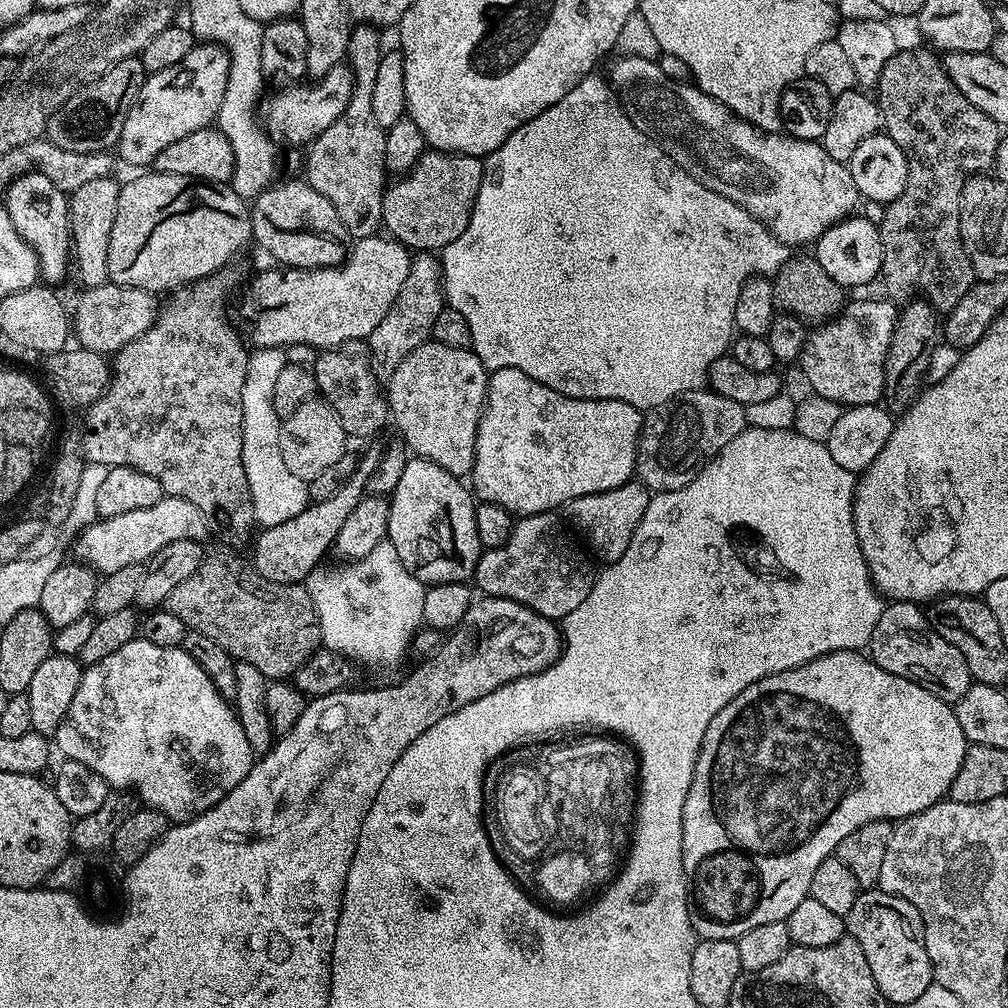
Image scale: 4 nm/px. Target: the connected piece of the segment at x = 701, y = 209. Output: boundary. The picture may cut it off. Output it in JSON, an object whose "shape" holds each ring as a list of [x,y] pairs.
{"shape":[[[596,74],[585,76],[561,100],[554,102],[554,106],[542,110],[542,114],[538,114],[538,118],[530,118],[530,122],[518,126],[518,130],[514,130],[514,134],[510,134],[510,138],[506,138],[506,142],[502,142],[502,146],[498,150],[494,150],[487,156],[484,160],[484,173],[478,186],[478,194],[474,198],[472,213],[466,230],[462,230],[462,234],[458,234],[458,238],[454,238],[454,242],[450,242],[439,253],[440,275],[444,281],[444,298],[447,307],[458,310],[458,314],[462,314],[462,318],[466,318],[466,326],[470,326],[470,338],[472,339],[470,347],[476,353],[478,359],[482,361],[485,368],[489,370],[498,368],[522,370],[522,374],[530,374],[530,378],[542,382],[542,386],[550,386],[550,390],[558,390],[558,394],[566,394],[570,398],[578,398],[579,400],[617,400],[618,402],[626,402],[627,405],[634,406],[641,412],[649,412],[660,405],[664,405],[680,393],[701,391],[707,385],[710,365],[717,358],[724,356],[731,347],[735,327],[733,322],[734,306],[737,305],[740,297],[740,288],[750,276],[779,272],[782,265],[790,258],[790,248],[789,245],[783,244],[765,224],[754,220],[750,213],[742,210],[742,206],[730,202],[730,198],[726,198],[722,194],[714,194],[714,190],[702,186],[693,176],[686,174],[686,170],[679,168],[669,158],[668,153],[662,151],[649,138],[647,132],[640,132],[634,126],[634,122],[630,122],[630,118],[620,107],[619,99],[614,95],[613,89],[603,79],[601,80],[596,77]]]}

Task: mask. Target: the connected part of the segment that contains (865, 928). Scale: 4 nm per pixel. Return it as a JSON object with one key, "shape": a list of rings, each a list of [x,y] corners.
{"shape":[[[879,890],[861,891],[860,897],[848,911],[846,932],[854,937],[858,946],[862,946],[862,954],[866,954],[866,962],[870,965],[870,974],[874,974],[874,982],[878,982],[878,990],[889,1005],[903,1006],[906,1002],[914,1002],[914,998],[920,997],[934,983],[930,954],[926,954],[924,923],[918,910],[910,906],[906,898]]]}

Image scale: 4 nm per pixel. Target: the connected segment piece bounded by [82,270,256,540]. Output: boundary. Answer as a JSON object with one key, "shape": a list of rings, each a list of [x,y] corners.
{"shape":[[[221,270],[213,276],[206,276],[194,284],[179,289],[171,297],[171,299],[173,298],[172,302],[166,308],[159,309],[157,318],[150,328],[138,338],[134,338],[134,342],[122,346],[119,352],[115,353],[114,359],[111,361],[112,381],[108,383],[107,390],[93,404],[87,405],[88,417],[86,414],[82,423],[85,461],[105,464],[108,469],[130,466],[134,470],[142,470],[142,474],[150,474],[150,478],[158,478],[158,482],[164,487],[167,495],[186,498],[186,502],[194,502],[194,506],[198,506],[198,510],[209,525],[216,527],[217,524],[232,540],[244,540],[248,535],[250,535],[249,537],[253,535],[252,528],[254,529],[256,524],[256,515],[242,458],[242,438],[244,437],[242,382],[246,382],[246,366],[250,352],[241,333],[234,327],[230,316],[224,313],[224,299],[227,298],[228,291],[235,284],[236,276],[232,270]]]}

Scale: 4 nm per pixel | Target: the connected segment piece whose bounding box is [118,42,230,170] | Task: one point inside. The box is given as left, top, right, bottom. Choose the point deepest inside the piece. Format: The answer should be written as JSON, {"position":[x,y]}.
{"position":[185,97]}

